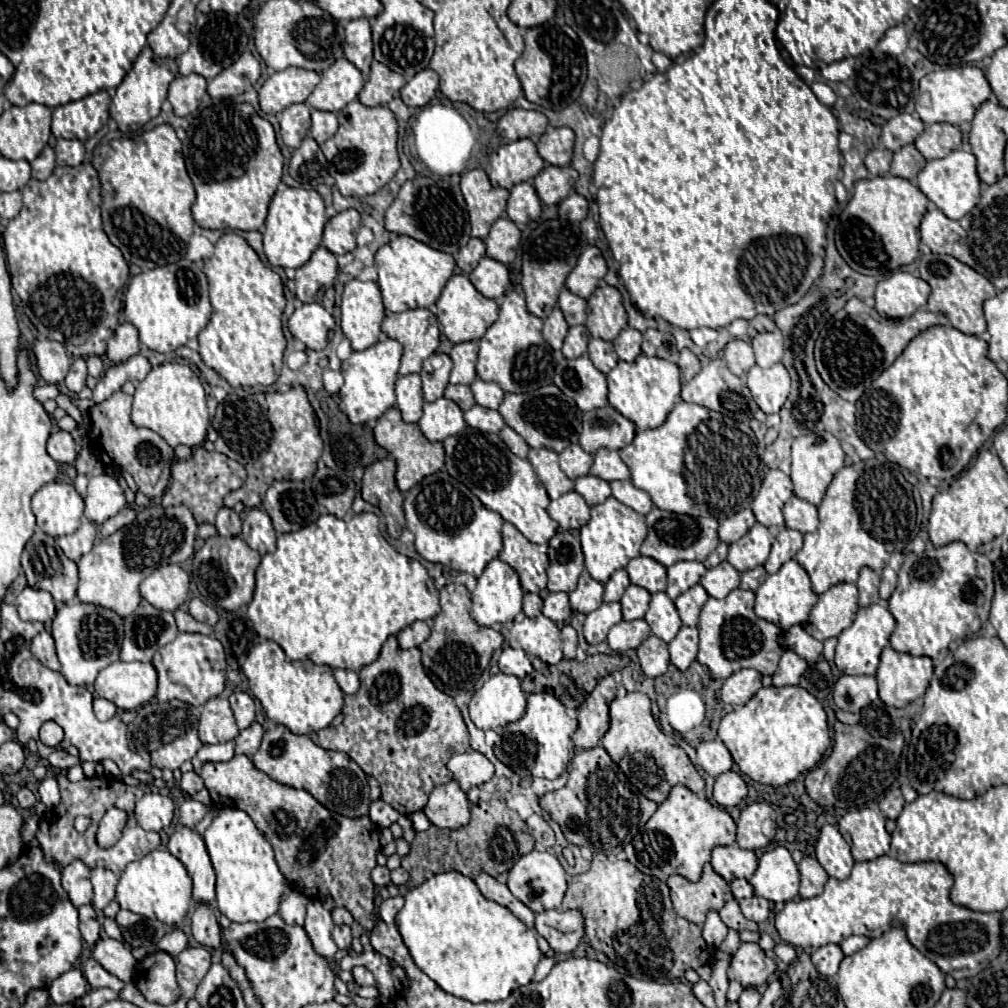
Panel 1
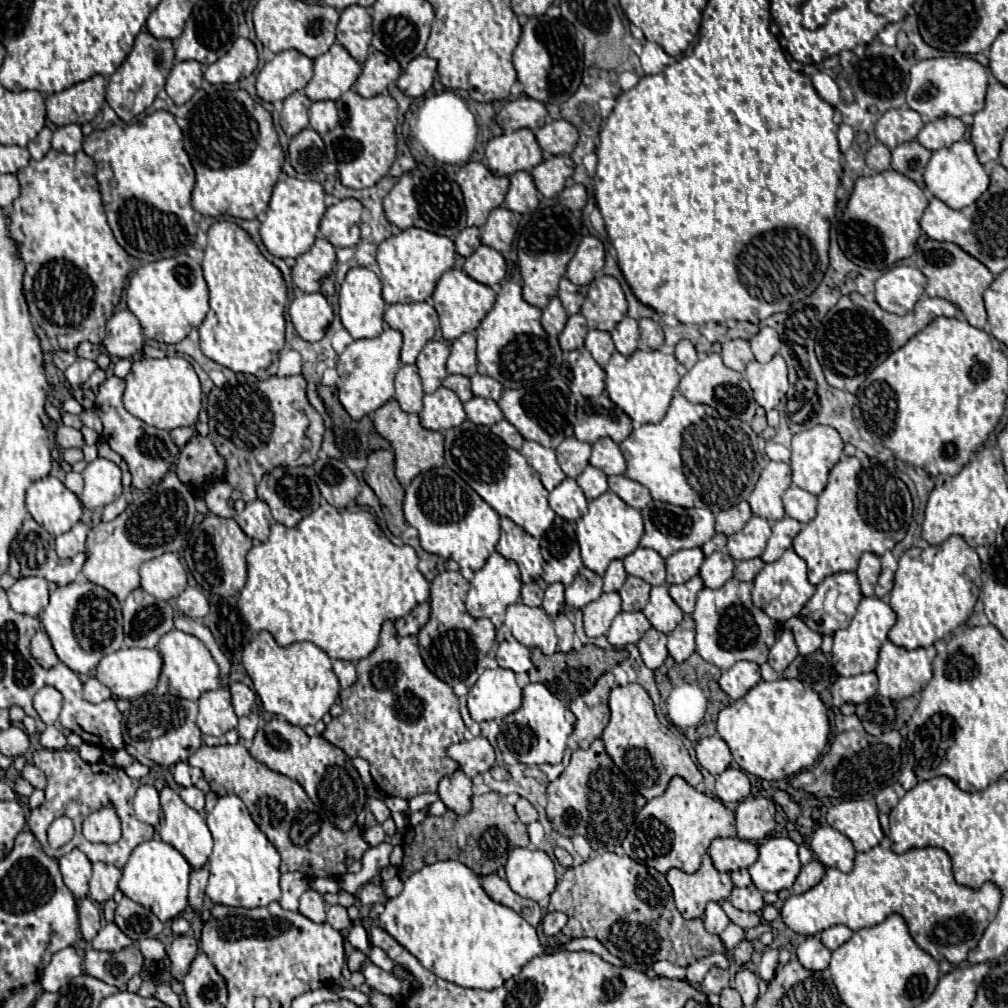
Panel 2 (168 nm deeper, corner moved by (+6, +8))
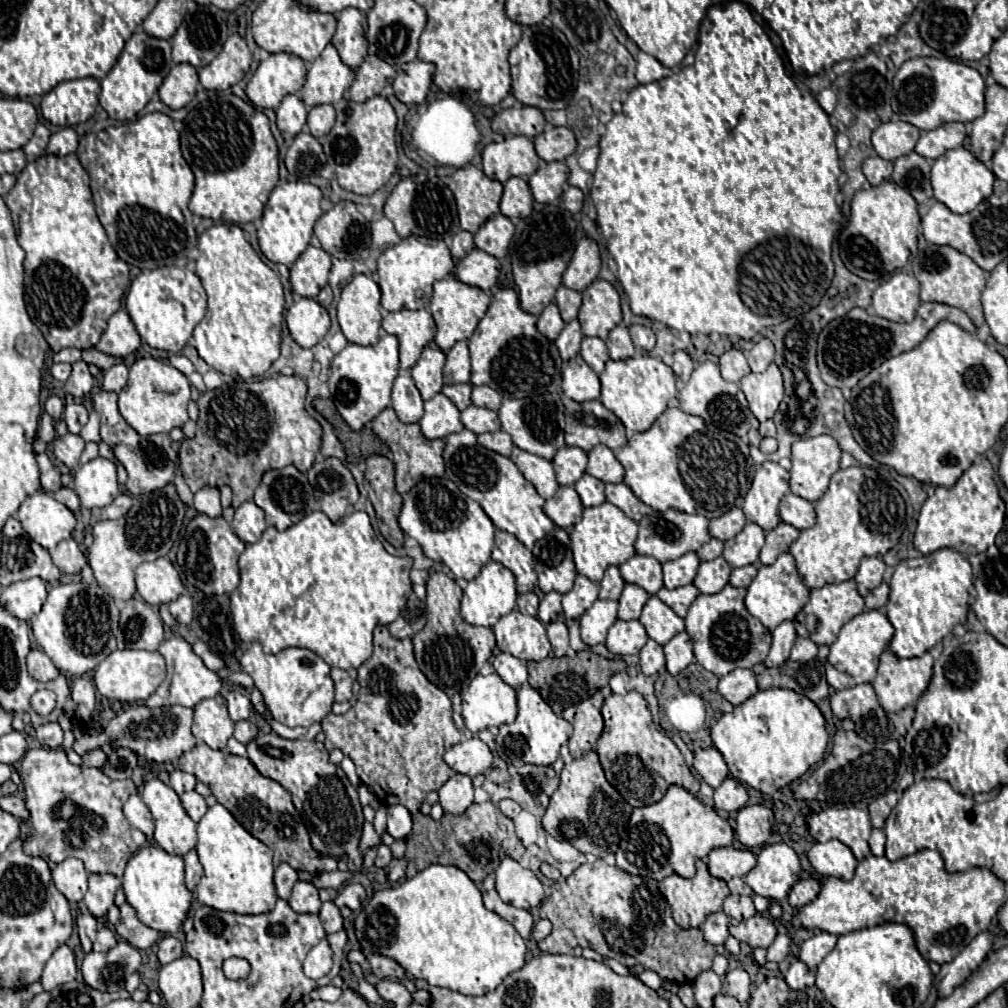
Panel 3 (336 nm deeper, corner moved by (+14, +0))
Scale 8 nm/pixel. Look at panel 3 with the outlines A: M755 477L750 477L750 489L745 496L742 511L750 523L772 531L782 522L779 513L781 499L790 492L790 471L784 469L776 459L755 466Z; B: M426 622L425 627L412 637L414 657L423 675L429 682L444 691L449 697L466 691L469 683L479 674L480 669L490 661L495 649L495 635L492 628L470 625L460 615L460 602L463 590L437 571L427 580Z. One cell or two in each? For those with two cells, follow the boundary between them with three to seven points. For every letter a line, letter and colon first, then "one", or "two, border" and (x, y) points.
A: one
B: one

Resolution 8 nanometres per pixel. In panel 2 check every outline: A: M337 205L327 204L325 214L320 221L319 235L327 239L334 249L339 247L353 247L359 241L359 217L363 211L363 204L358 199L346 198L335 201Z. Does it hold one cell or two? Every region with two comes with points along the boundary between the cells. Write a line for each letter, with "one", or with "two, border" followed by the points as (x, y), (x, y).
A: one

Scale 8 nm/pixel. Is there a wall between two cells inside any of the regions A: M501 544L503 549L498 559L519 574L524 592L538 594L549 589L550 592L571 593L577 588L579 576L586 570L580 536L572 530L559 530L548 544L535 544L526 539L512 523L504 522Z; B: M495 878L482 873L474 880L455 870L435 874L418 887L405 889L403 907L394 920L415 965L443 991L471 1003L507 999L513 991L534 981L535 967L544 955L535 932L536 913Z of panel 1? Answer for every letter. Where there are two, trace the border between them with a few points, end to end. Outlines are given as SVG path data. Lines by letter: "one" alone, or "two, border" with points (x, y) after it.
A: two, border (548, 544), (548, 566), (545, 572), (547, 578), (546, 588)
B: two, border (474, 880), (478, 890), (486, 898), (506, 906), (534, 931)

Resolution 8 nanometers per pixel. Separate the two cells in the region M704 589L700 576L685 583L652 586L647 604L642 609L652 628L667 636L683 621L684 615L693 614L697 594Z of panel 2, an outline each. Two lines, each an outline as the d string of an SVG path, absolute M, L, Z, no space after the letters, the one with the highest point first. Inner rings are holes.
M700 576L692 577L685 583L668 586L669 595L671 595L679 609L683 611L684 615L693 614L697 594L700 594L702 589L704 589L704 583Z
M652 586L647 604L642 609L652 628L667 636L683 621L684 613L669 595L668 586Z

